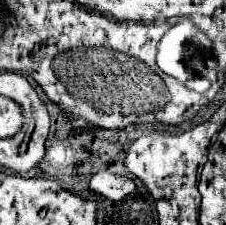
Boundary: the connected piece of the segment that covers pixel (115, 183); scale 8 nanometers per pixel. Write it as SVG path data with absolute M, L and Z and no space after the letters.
M98 171L90 181L90 189L98 195L104 195L106 199L122 201L126 195L130 195L136 189L136 185L128 177L114 175L110 171Z

